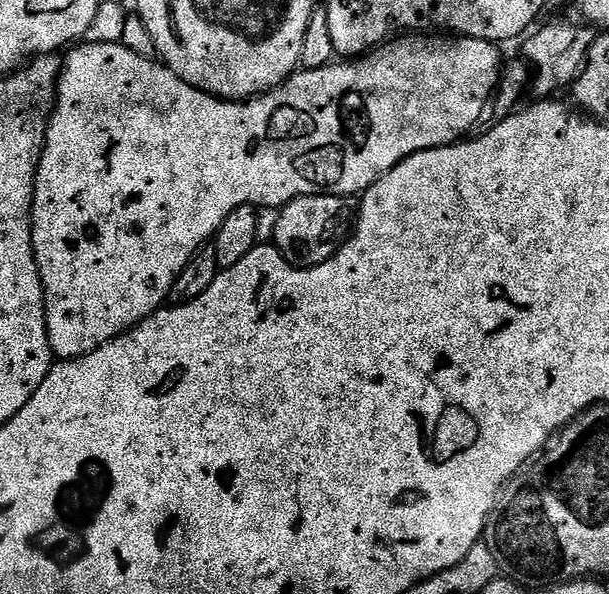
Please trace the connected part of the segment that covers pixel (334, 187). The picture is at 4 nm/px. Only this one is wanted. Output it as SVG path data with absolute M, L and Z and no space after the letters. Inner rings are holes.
M399 36L394 40L388 41L386 44L370 51L366 56L356 57L354 60L339 60L336 66L319 66L316 70L300 69L291 75L286 82L283 82L276 90L269 91L268 94L261 94L258 98L250 100L224 100L216 98L215 95L207 93L205 90L199 89L198 86L190 86L183 78L178 78L172 70L168 70L162 61L152 60L150 58L142 58L137 56L137 52L129 52L129 48L125 48L118 42L87 42L79 44L70 51L72 52L68 58L64 57L61 62L59 72L59 88L55 91L55 111L51 114L51 123L47 125L47 139L43 145L43 155L39 161L37 168L37 176L35 177L35 195L33 196L33 204L31 205L31 243L33 244L33 252L37 260L37 268L41 276L41 284L43 285L43 307L47 313L47 339L51 345L51 353L56 359L66 360L68 358L84 358L89 352L93 352L97 348L101 348L107 342L113 341L114 338L120 338L133 327L144 322L147 317L155 313L164 305L163 301L171 298L171 289L177 280L177 276L181 276L181 272L185 269L195 253L202 250L214 239L215 234L221 228L221 224L225 224L225 216L229 216L229 212L233 212L233 208L241 208L242 206L253 206L256 208L264 208L263 206L275 206L274 208L282 208L287 203L300 198L301 196L317 196L318 194L328 194L329 196L348 196L362 195L363 191L374 186L379 179L385 175L397 164L401 164L409 156L420 154L422 150L435 150L438 146L450 146L460 140L466 139L472 133L471 129L479 122L479 117L488 109L489 103L492 101L493 95L496 93L496 86L499 84L501 71L501 61L499 62L500 47L493 42L485 40L477 40L476 38L461 38L458 36Z

